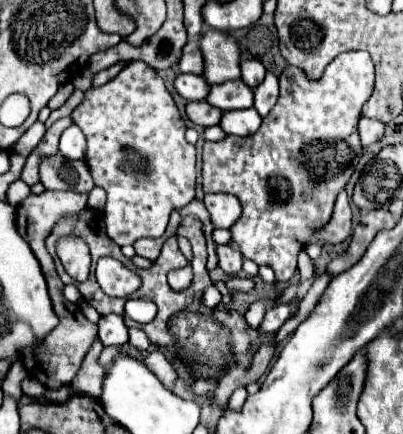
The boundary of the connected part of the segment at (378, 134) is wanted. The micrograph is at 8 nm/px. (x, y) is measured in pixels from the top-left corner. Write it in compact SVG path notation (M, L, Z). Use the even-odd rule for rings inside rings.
M361 117L359 121L359 135L361 135L361 143L363 147L369 147L373 143L377 143L385 133L385 123L377 121L377 119L369 119L369 117Z

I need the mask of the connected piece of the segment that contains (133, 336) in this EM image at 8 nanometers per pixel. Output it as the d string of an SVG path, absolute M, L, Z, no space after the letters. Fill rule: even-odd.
M129 329L129 343L141 351L149 347L149 337L141 329Z

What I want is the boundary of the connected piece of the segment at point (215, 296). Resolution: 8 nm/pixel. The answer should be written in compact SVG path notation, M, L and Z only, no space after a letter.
M211 285L211 287L207 287L207 289L203 291L203 305L205 305L205 307L215 309L215 307L219 305L219 301L221 301L221 293L219 293L219 289L217 289L215 285Z

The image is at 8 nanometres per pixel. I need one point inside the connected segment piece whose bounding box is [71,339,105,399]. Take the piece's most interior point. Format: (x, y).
(89, 380)

